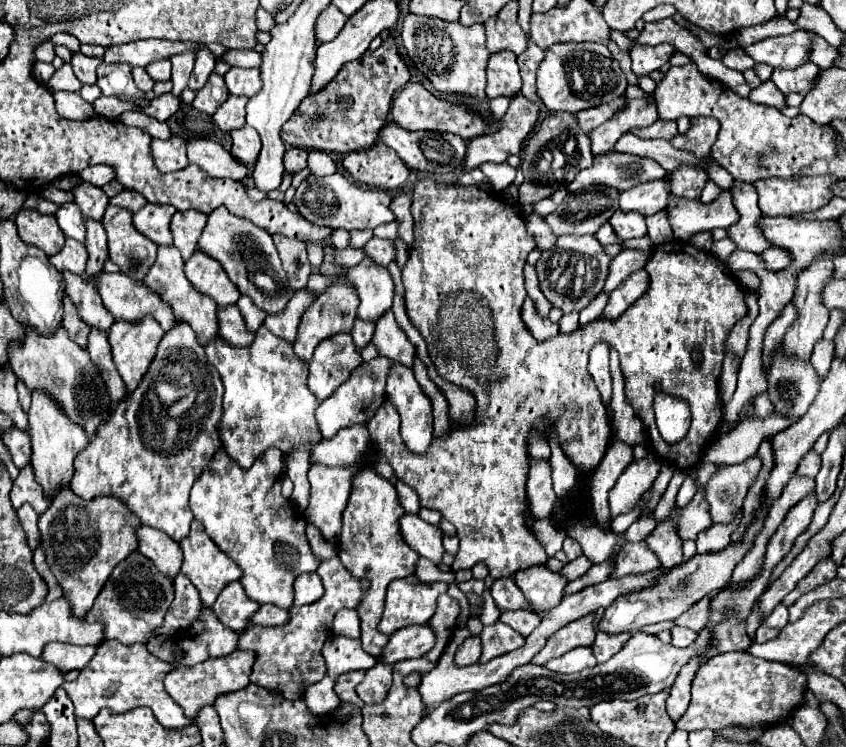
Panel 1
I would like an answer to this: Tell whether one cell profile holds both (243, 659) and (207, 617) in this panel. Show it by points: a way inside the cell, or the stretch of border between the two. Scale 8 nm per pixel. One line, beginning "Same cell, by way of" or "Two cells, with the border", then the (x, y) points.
Two cells, with the border (174, 667), (180, 665), (191, 667), (192, 665), (204, 662), (207, 658), (226, 656), (237, 649)

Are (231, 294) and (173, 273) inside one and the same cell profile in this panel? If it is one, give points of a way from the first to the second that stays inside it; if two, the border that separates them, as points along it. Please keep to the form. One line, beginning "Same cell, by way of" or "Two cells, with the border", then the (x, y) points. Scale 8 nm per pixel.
Two cells, with the border (185, 261), (184, 271), (187, 275), (187, 280), (193, 284), (195, 290), (215, 300), (218, 307)

